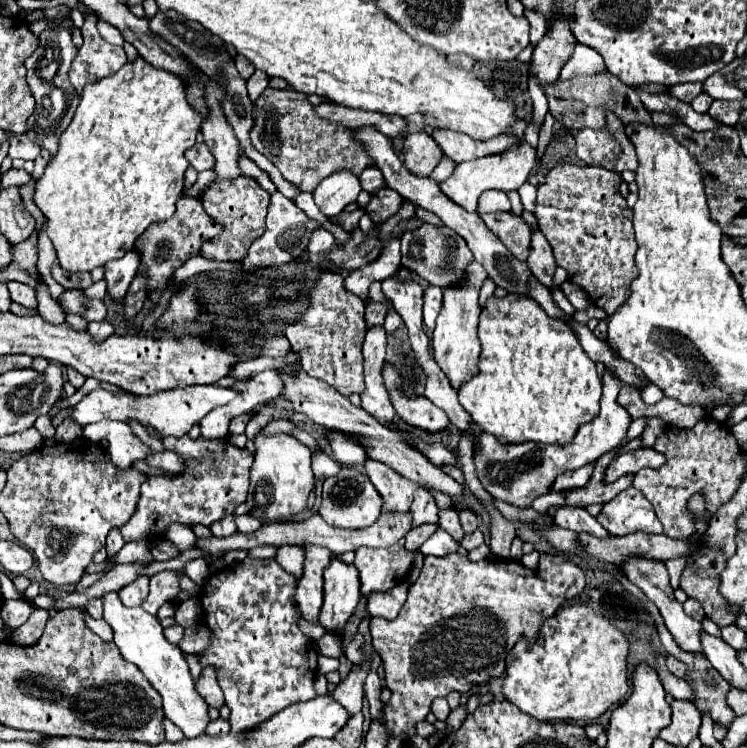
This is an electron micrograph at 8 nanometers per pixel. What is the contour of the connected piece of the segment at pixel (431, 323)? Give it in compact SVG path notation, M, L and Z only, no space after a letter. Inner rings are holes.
M428 286L424 290L424 326L428 330L434 330L440 306L442 306L442 290L438 286Z

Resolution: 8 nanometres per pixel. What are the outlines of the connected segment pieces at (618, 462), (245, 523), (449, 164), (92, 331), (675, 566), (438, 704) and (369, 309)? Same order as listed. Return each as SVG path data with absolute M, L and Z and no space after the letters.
M640 448L640 450L634 450L634 452L626 452L626 454L620 454L606 470L606 482L614 482L618 480L620 476L624 474L630 474L630 472L638 472L642 468L658 468L664 460L664 454L656 452L654 448Z
M244 514L244 516L236 516L236 524L238 524L238 532L242 534L250 534L250 532L256 532L262 524L250 516L250 514Z
M444 155L442 160L431 173L430 178L434 179L437 183L440 183L446 180L453 173L454 169L455 162Z
M104 320L104 322L90 322L88 324L88 334L92 336L92 340L102 342L104 338L114 334L114 328L112 328L112 324L108 320Z
M674 558L672 562L666 562L666 568L668 568L668 572L670 572L670 584L672 584L672 588L678 588L680 574L682 574L682 570L684 570L684 564L686 564L684 558Z
M436 698L436 700L432 702L432 712L434 712L434 716L436 716L438 720L446 720L446 716L450 714L450 706L448 706L446 698Z
M384 300L384 302L368 302L366 304L366 314L364 314L368 328L374 326L374 324L384 324L384 318L386 318L390 308L392 308L392 304L388 300Z

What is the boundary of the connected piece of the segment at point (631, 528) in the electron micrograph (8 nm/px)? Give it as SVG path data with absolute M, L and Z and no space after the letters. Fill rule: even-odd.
M634 486L626 488L614 500L604 504L602 512L598 514L598 522L616 536L626 536L632 532L662 532L662 524L656 518L652 504Z

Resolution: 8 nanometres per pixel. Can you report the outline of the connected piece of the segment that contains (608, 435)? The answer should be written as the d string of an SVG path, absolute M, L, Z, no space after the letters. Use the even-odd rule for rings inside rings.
M610 368L604 370L603 392L600 401L600 412L596 418L586 422L578 428L572 442L564 446L544 446L538 442L524 442L524 444L512 444L504 446L498 438L492 438L492 434L480 434L480 454L474 452L474 464L478 478L482 486L496 498L510 502L514 506L530 506L530 502L542 494L548 492L554 478L566 470L576 470L580 466L590 464L592 460L600 458L602 454L614 450L628 434L632 416L624 406L618 404L618 394L626 386L624 380L620 380Z

